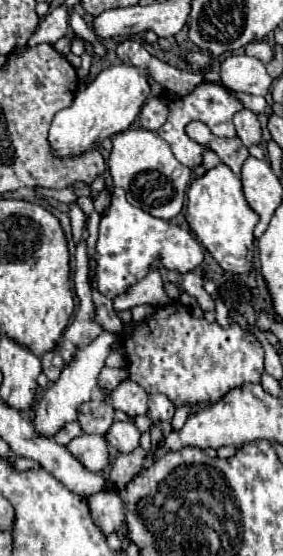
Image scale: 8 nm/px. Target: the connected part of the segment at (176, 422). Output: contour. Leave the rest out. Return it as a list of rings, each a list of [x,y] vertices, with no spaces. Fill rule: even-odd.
[[[191,404],[179,406],[179,408],[175,410],[175,416],[173,416],[173,420],[171,420],[171,426],[173,426],[173,428],[181,428],[181,424],[185,424],[185,420],[187,420],[189,414],[191,414]]]

